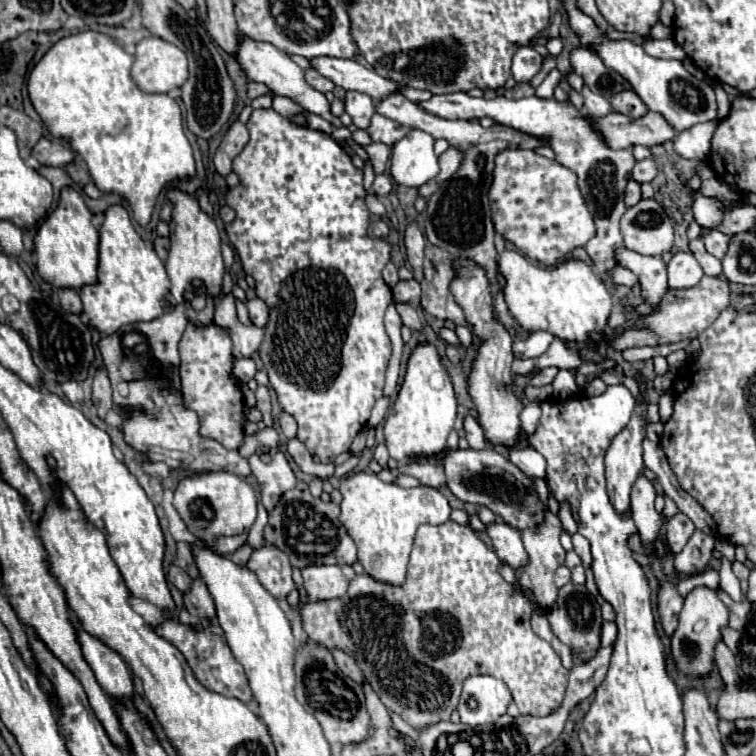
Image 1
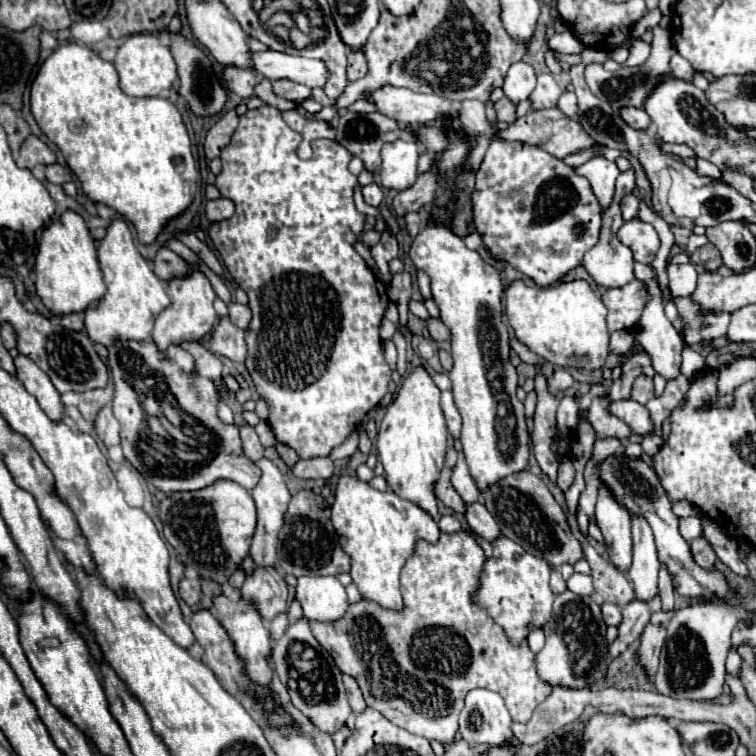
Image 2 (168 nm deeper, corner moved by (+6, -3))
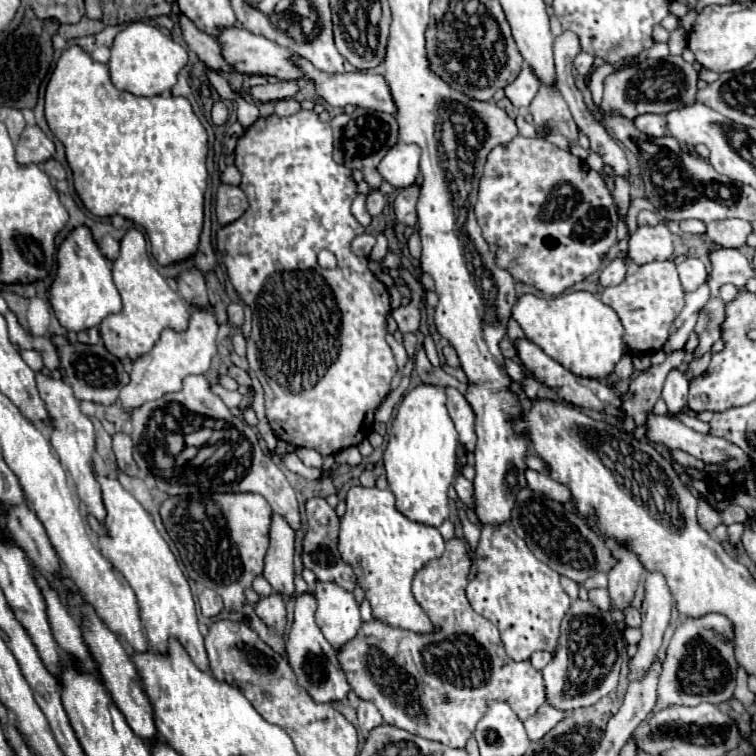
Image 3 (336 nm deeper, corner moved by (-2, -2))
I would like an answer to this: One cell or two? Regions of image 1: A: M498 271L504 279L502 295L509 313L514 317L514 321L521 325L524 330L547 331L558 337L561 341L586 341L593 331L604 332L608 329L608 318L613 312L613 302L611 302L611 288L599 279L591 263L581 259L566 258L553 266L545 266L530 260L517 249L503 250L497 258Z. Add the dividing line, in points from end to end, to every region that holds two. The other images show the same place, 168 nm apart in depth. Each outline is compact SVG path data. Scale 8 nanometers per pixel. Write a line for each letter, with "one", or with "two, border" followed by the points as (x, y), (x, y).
A: one

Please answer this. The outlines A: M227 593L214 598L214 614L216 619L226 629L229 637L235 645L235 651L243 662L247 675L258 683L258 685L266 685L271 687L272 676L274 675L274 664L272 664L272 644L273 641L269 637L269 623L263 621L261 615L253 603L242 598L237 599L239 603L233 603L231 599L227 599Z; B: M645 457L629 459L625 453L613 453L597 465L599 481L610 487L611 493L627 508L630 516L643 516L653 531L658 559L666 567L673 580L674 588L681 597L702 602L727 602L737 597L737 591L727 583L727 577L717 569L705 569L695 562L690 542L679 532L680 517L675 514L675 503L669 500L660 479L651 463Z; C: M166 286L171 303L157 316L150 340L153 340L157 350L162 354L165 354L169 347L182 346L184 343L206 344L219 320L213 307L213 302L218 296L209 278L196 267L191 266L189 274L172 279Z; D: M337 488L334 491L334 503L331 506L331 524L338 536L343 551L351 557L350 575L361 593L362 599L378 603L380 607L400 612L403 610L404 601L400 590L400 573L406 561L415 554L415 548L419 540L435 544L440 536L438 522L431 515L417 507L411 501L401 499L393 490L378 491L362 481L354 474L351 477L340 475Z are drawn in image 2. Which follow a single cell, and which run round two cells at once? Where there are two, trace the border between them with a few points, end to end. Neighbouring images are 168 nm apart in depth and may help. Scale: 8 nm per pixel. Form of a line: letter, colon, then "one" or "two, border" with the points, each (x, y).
A: one
B: one
C: one
D: one

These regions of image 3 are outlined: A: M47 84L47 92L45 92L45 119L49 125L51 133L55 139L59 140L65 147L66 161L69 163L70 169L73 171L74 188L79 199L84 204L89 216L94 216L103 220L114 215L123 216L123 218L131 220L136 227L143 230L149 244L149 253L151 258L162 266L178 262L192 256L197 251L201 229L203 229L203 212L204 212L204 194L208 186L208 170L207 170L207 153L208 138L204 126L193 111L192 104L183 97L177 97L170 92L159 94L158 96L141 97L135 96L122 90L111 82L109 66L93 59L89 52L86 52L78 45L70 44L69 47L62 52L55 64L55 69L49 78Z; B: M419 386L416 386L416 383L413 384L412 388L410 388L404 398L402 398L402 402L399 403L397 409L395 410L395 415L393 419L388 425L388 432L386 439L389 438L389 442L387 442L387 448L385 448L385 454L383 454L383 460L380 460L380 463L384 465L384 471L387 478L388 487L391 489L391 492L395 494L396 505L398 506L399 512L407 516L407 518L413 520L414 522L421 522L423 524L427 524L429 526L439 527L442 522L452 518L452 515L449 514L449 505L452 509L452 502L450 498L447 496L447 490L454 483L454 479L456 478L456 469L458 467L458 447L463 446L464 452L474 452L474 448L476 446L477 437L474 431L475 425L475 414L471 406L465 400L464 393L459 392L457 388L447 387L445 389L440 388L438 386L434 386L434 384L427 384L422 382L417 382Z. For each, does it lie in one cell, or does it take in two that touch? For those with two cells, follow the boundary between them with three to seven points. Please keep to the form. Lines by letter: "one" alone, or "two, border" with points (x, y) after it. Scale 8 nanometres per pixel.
A: one
B: two, border (445, 389), (445, 406), (456, 430), (460, 445)

